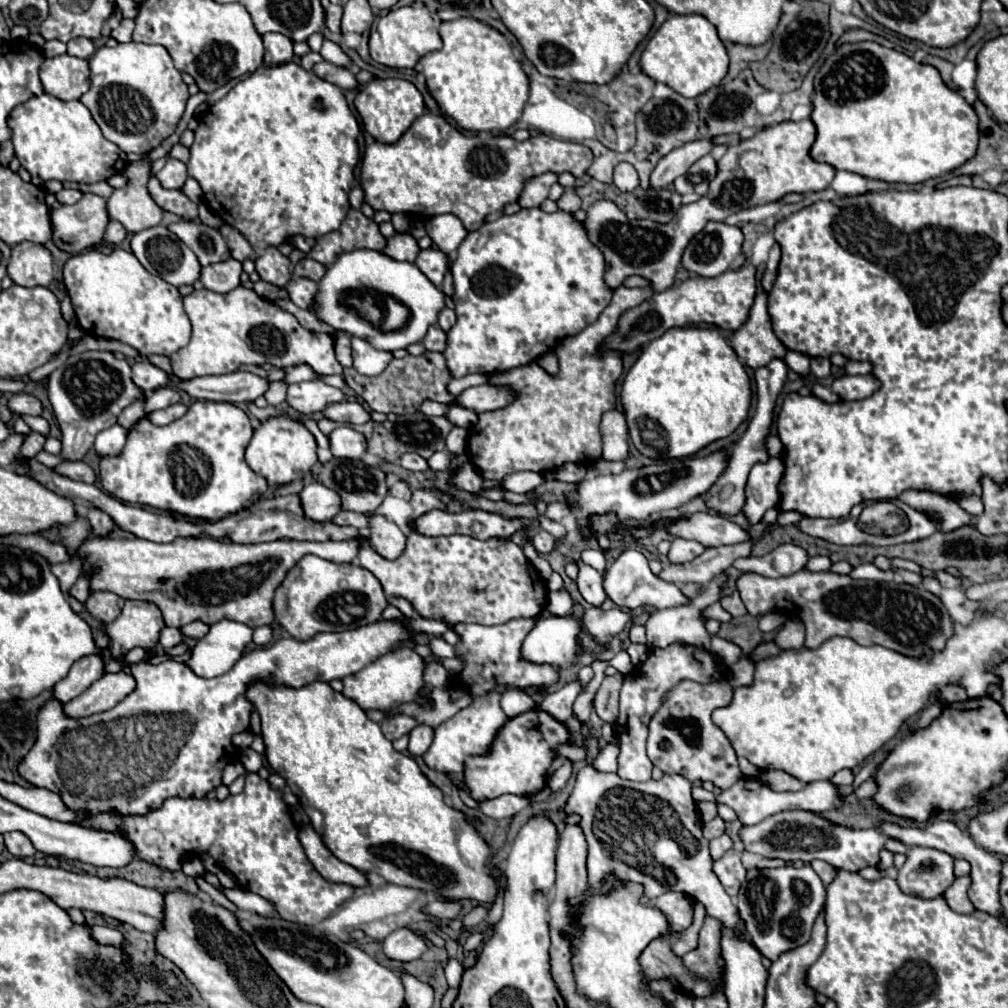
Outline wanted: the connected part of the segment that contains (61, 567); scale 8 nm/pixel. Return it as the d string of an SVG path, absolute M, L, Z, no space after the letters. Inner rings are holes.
M75 558L71 562L63 562L63 564L53 564L51 572L57 576L61 590L67 594L69 588L75 584L75 580L81 576L81 562Z

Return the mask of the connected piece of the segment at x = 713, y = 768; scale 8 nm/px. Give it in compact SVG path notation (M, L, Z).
M725 678L711 684L697 684L691 680L679 682L667 694L663 706L655 712L649 724L647 756L653 766L661 768L665 774L681 774L689 782L709 780L719 790L727 790L743 778L727 736L711 722L711 712L719 706L727 706L731 696L731 684Z

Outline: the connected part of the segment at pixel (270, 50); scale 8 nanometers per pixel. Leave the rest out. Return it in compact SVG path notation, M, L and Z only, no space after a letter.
M265 34L263 44L273 64L285 64L293 58L293 42L285 34Z

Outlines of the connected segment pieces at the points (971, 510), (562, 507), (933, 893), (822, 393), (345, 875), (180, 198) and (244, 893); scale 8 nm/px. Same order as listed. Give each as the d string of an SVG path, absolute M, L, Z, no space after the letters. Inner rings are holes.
M972 495L968 497L954 497L953 499L971 515L980 515L983 513L984 505L980 497Z
M553 502L553 504L549 504L545 516L551 518L551 520L559 520L559 518L569 516L571 512L573 512L573 510L571 510L571 506L567 506L567 502Z
M913 846L903 868L897 874L899 888L905 894L931 900L941 896L955 880L953 858L935 848Z
M813 386L813 396L821 398L823 402L841 402L841 396L831 392L829 388L823 388L823 386Z
M303 826L299 830L299 840L305 848L307 858L311 860L315 870L323 874L323 878L327 878L327 882L343 882L353 888L363 888L369 884L365 872L355 870L353 866L347 866L345 862L335 858L335 854L331 854L331 850L323 846L323 838L319 838L319 834L315 834L311 826Z
M157 178L149 180L149 194L153 196L153 200L165 212L171 212L175 216L181 216L185 220L199 218L199 212L197 212L199 206L195 202L191 202L181 190L167 190L167 188L163 188Z
M221 888L221 892L241 910L247 910L247 912L257 912L261 916L267 916L271 910L273 910L273 904L267 902L265 898L249 892L249 890L243 890L243 888L235 888L235 890L227 890L227 888Z

